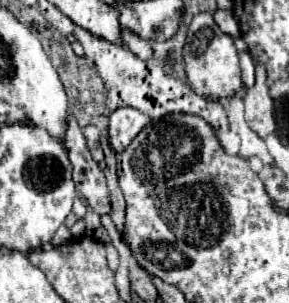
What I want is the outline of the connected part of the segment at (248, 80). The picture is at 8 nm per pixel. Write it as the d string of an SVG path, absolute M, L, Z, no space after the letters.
M238 53L240 55L240 67L242 67L242 81L244 89L250 89L254 85L254 61L248 53Z

